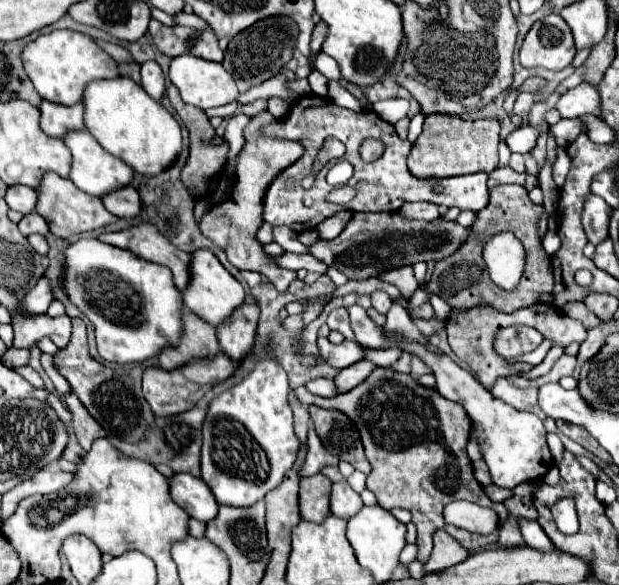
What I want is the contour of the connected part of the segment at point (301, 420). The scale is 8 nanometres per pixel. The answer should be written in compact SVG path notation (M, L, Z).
M293 394L289 396L289 402L291 402L293 414L295 414L295 434L301 440L301 444L307 448L307 432L309 432L309 426L311 426L309 412L307 412L305 406L301 406L301 402Z

